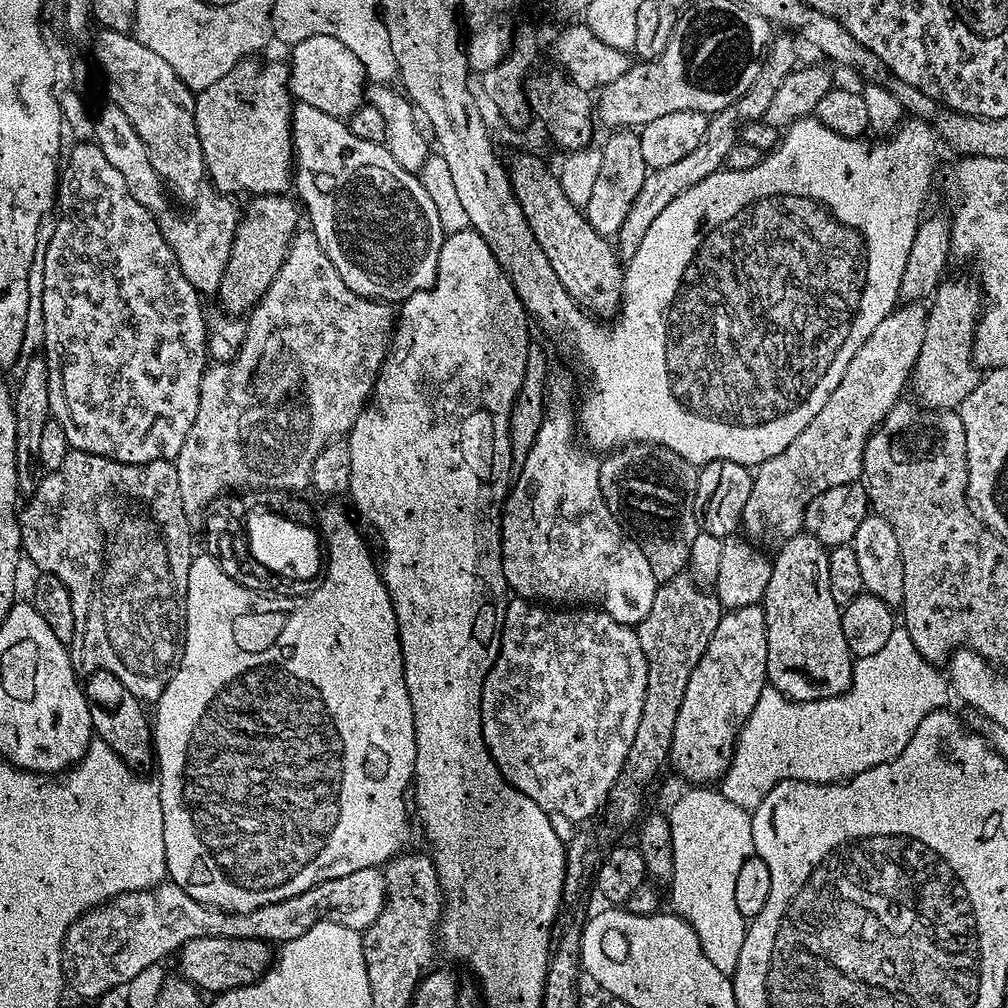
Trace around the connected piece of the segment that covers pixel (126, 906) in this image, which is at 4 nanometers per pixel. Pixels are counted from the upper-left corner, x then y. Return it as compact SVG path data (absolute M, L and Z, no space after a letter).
M380 868L373 872L354 870L354 874L345 874L343 878L334 878L306 890L289 900L283 900L278 904L264 906L253 912L223 912L220 909L209 908L207 904L200 904L186 890L182 890L177 884L165 882L157 884L145 892L128 892L125 896L118 896L115 900L108 901L85 912L79 920L73 924L72 929L64 935L62 946L62 970L64 971L64 983L72 988L80 996L92 996L99 998L106 992L120 990L127 986L131 980L138 978L142 970L151 964L160 964L163 956L179 953L180 948L186 942L194 938L206 938L207 936L221 936L222 938L254 938L269 942L287 942L306 934L315 924L323 920L334 922L338 926L346 926L350 930L360 932L360 907L364 900L368 900L370 913L376 914L385 898L384 873Z

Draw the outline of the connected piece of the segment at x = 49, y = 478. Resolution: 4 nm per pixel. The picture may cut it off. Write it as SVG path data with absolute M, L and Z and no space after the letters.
M69 451L68 457L58 466L58 470L48 472L43 477L36 492L27 497L28 505L18 512L20 525L20 546L25 557L32 559L32 564L41 573L54 574L66 586L70 594L74 616L85 616L88 619L88 644L82 649L84 660L89 669L108 671L118 682L122 682L130 690L130 694L141 702L155 702L166 690L173 671L182 655L182 637L184 635L184 607L186 606L186 586L190 578L190 566L194 549L192 539L194 533L187 524L189 513L182 502L182 494L178 490L178 470L170 460L155 460L149 464L123 464L98 454Z

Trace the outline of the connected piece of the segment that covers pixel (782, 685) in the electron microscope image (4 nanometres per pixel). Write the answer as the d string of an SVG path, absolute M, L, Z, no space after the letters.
M801 534L790 538L790 542L786 542L775 553L772 560L772 573L770 574L770 582L764 591L763 605L764 617L766 618L766 670L768 671L767 683L771 687L779 690L781 695L787 696L790 700L799 702L810 702L811 700L825 700L826 698L834 698L841 696L843 692L848 691L852 686L852 665L854 657L850 646L846 646L846 634L842 634L842 622L840 614L841 605L834 602L834 598L830 594L830 566L828 565L829 549L825 545L820 544L807 534Z

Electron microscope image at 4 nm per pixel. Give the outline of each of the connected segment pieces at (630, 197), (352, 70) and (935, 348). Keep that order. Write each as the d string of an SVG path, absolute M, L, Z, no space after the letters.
M616 130L609 136L612 137L600 148L602 167L598 169L598 179L594 181L590 202L582 208L590 226L605 238L615 237L622 222L626 222L626 214L630 214L630 206L634 206L634 198L638 198L638 190L642 190L642 182L650 171L646 162L642 162L642 146L635 131Z
M318 34L291 45L290 91L299 103L314 106L322 114L347 118L360 109L366 100L366 77L362 62L348 46L342 46L338 38Z
M945 278L940 281L928 308L926 338L922 338L922 350L912 369L910 388L916 391L923 407L928 410L956 410L980 384L981 369L972 361L972 343L978 319L978 296L968 284Z

